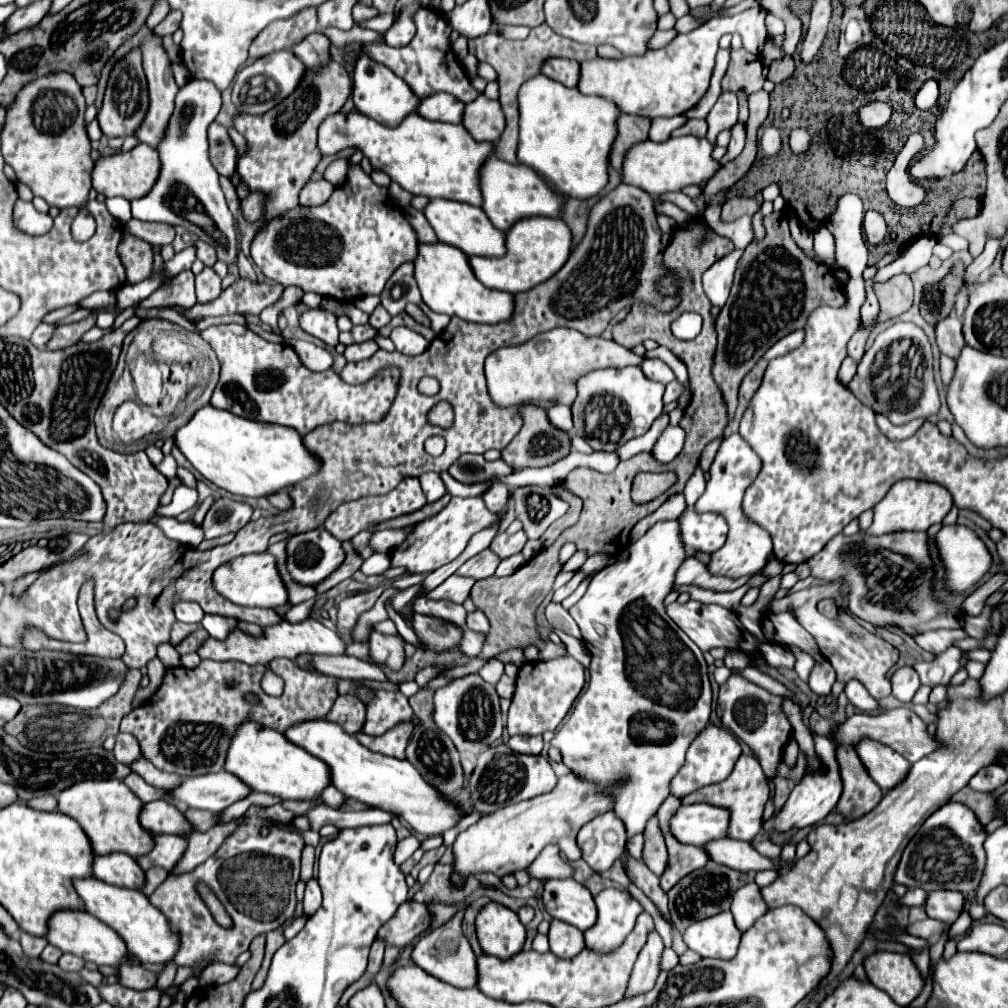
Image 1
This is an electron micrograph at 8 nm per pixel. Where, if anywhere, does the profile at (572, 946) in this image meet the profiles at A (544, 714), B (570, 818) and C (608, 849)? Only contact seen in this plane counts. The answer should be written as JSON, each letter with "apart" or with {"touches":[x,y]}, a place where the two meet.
{"A":"apart","B":"apart","C":"apart"}

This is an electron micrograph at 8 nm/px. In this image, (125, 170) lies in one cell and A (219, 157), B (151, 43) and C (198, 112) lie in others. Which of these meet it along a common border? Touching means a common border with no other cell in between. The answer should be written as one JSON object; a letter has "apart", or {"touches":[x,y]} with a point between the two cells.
{"A":"apart","B":{"touches":[147,144]},"C":{"touches":[155,179]}}

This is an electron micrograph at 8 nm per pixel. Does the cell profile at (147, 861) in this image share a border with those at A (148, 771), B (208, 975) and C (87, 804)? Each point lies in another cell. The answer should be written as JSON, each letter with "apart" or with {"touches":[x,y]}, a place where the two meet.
{"A":"apart","B":"apart","C":{"touches":[151,847]}}

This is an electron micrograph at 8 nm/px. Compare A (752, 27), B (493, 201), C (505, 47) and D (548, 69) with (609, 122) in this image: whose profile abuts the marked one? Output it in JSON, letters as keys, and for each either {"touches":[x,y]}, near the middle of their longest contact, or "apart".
{"A":{"touches":[600,96]},"B":{"touches":[533,169]},"C":{"touches":[518,115]},"D":{"touches":[557,81]}}

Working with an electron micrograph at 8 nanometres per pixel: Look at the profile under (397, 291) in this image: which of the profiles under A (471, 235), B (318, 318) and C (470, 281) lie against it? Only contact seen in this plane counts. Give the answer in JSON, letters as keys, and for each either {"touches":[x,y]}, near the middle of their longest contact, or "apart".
{"A":"apart","B":"apart","C":{"touches":[416,282]}}

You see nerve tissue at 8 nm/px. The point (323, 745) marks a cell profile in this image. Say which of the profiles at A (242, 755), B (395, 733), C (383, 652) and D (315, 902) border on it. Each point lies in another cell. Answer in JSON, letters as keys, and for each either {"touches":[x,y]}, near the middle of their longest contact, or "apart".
{"A":{"touches":[310,754]},"B":{"touches":[378,751]},"C":"apart","D":"apart"}

